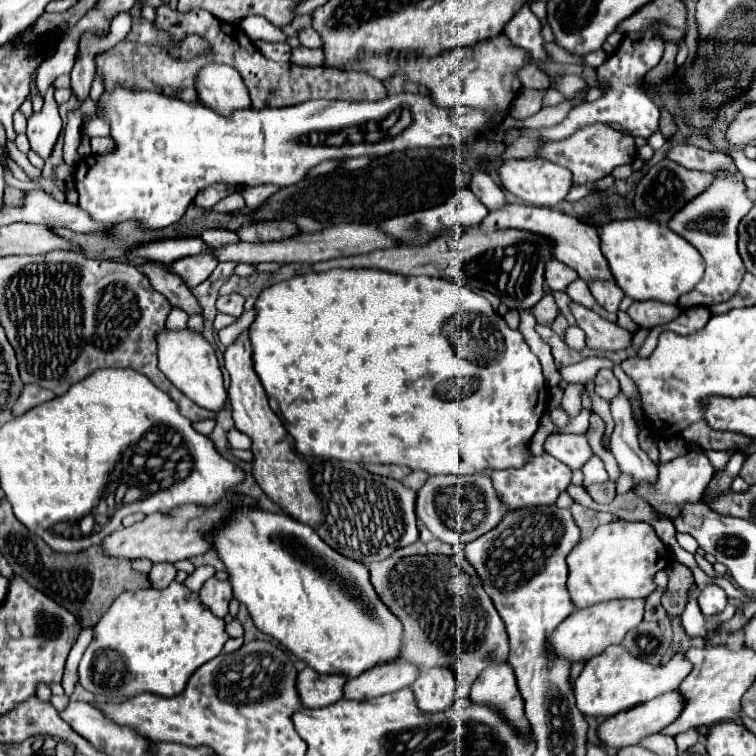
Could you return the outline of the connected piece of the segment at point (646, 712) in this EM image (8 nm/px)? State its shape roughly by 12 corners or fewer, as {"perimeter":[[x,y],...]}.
{"perimeter":[[679,690],[633,706],[599,726],[623,748],[661,732],[685,708]]}

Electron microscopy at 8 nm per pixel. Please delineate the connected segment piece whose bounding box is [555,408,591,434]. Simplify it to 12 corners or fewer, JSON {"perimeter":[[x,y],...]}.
{"perimeter":[[583,408],[574,420],[555,432],[584,434],[589,427],[591,412]]}

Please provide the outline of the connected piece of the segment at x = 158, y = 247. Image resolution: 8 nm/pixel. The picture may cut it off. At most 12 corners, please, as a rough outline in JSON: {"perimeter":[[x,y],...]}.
{"perimeter":[[201,238],[155,240],[143,244],[127,258],[153,258],[175,262],[201,254]]}

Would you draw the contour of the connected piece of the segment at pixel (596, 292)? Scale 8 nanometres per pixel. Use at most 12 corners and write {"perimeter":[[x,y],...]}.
{"perimeter":[[593,280],[589,290],[601,308],[617,312],[623,294],[613,280]]}

